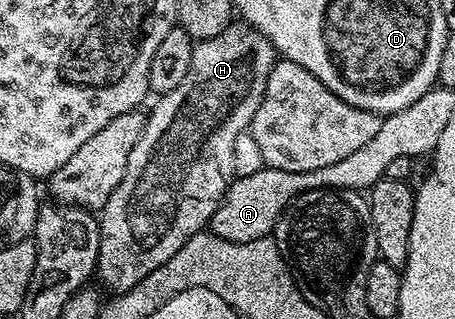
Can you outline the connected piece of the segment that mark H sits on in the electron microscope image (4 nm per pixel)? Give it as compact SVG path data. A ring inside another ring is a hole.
M234 22L223 30L223 34L215 34L215 38L207 38L194 43L193 53L191 54L191 70L187 70L187 78L175 86L175 90L164 93L161 100L153 108L153 113L147 116L144 121L144 128L141 137L135 142L134 149L131 150L130 157L127 158L127 168L123 173L122 181L115 187L114 192L106 200L106 204L99 209L99 223L101 225L101 237L99 238L99 254L97 255L97 267L95 269L96 279L101 279L113 294L129 292L136 284L143 282L151 270L159 270L163 262L171 262L179 250L183 250L185 245L196 232L204 232L209 228L209 220L215 214L215 210L221 205L225 198L225 191L233 183L233 163L231 153L235 147L235 138L240 132L246 131L252 125L255 118L255 110L259 110L259 102L263 102L263 94L267 86L267 78L271 74L275 61L279 53L273 47L273 43L268 40L262 32L255 30L251 25L244 22Z

